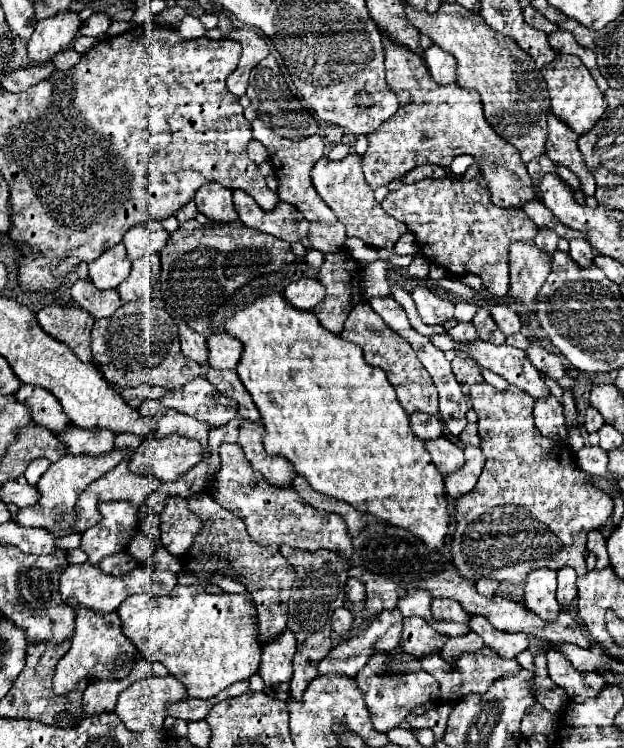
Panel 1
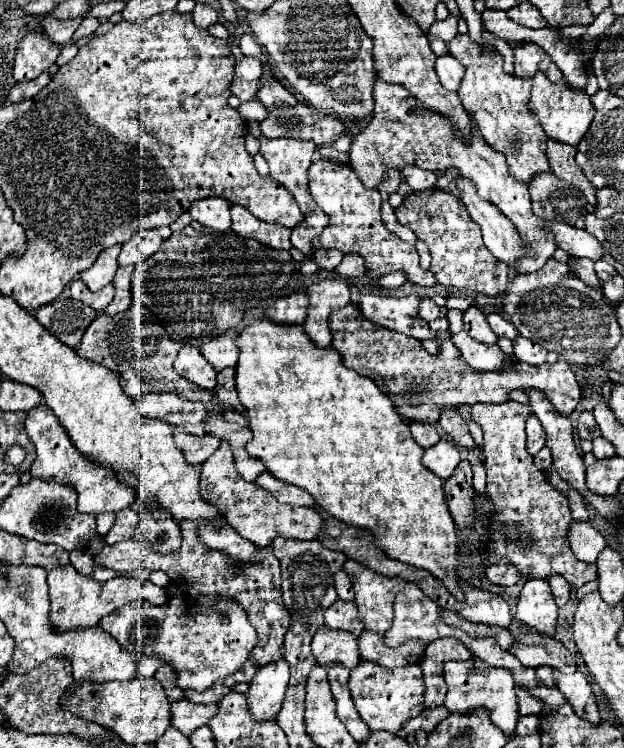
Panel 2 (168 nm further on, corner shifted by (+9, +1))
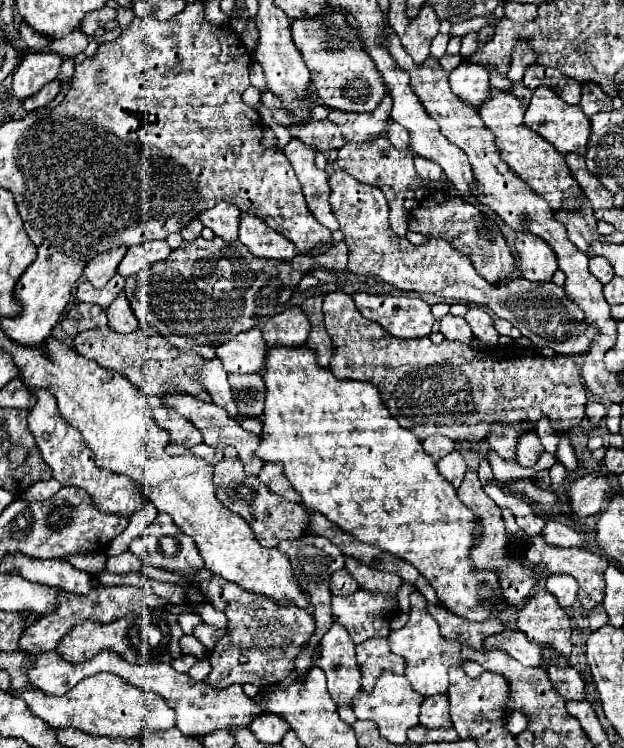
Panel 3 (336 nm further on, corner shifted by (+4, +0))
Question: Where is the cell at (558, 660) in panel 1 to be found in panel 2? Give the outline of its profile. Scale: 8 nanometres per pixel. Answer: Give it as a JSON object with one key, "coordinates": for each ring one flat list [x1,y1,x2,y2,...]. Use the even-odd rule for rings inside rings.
{"coordinates":[[553,669,553,679,555,679,557,689,567,697,567,701,571,703,573,711,579,717,587,719,593,725,597,725,601,721,599,709,597,709,597,699,593,695,591,683,589,683,585,673,575,671,573,675,563,675,561,671]]}

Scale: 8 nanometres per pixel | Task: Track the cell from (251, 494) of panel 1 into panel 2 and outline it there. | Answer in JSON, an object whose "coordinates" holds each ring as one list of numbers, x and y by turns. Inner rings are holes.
{"coordinates":[[221,441,219,449,201,465,201,497,213,505,221,517,247,541,255,543,257,547,267,547,273,543,275,537,293,537,293,539,317,539,317,533,323,529,323,517,317,509,309,507,295,507,279,503,271,493,267,493,257,483,243,481,243,477,235,469,235,459,227,441]]}

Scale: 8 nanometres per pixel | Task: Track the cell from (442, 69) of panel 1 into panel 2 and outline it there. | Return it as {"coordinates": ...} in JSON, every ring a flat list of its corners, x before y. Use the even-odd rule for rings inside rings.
{"coordinates":[[441,55,435,61,435,73,447,91,457,91,461,77,463,77,463,71,465,71,463,65,451,55]]}

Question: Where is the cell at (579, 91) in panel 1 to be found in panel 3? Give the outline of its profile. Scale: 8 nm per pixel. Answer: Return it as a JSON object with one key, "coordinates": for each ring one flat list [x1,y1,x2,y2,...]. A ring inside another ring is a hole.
{"coordinates":[[540,86,538,90,534,90,534,96,528,104,528,110,524,114,524,122,526,128,538,132,546,142,550,142,560,154,584,154,586,152,586,142,590,136,590,120,582,114,580,106,570,106,564,104,562,98,558,98,558,94,554,94,550,88]]}

